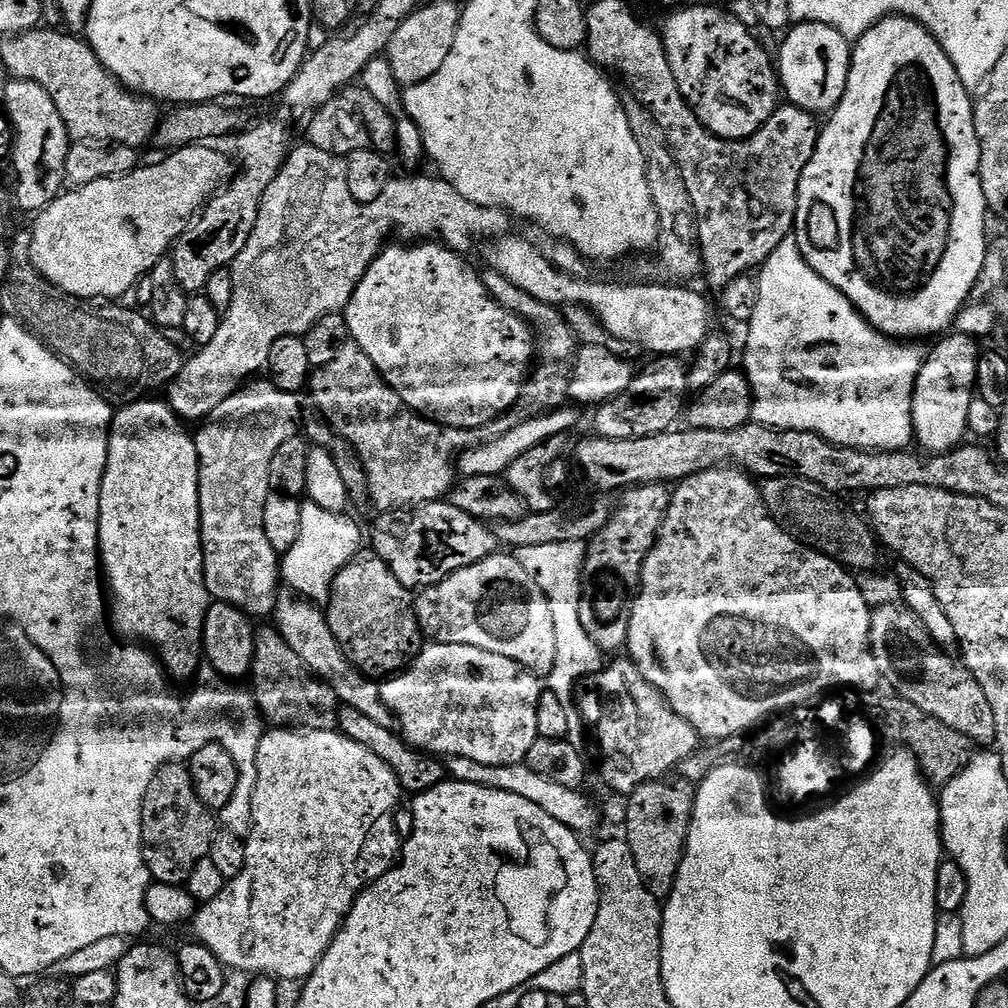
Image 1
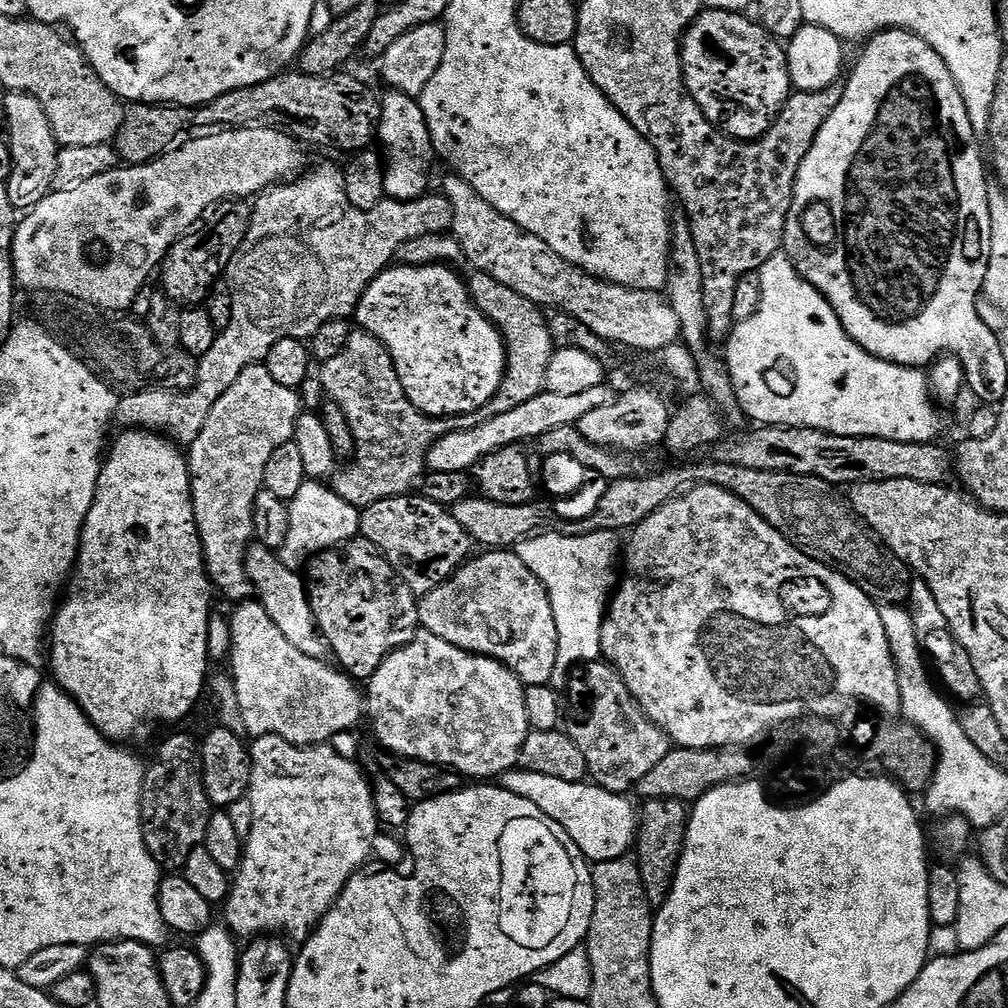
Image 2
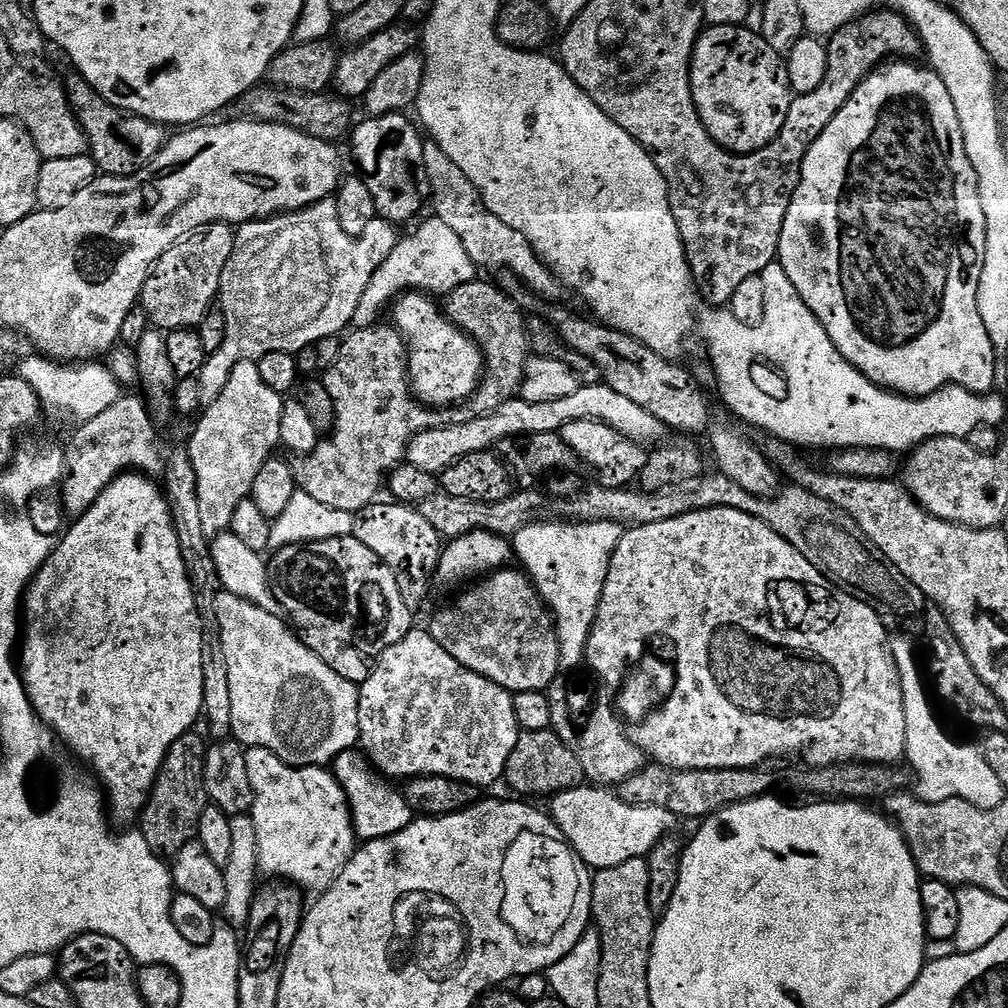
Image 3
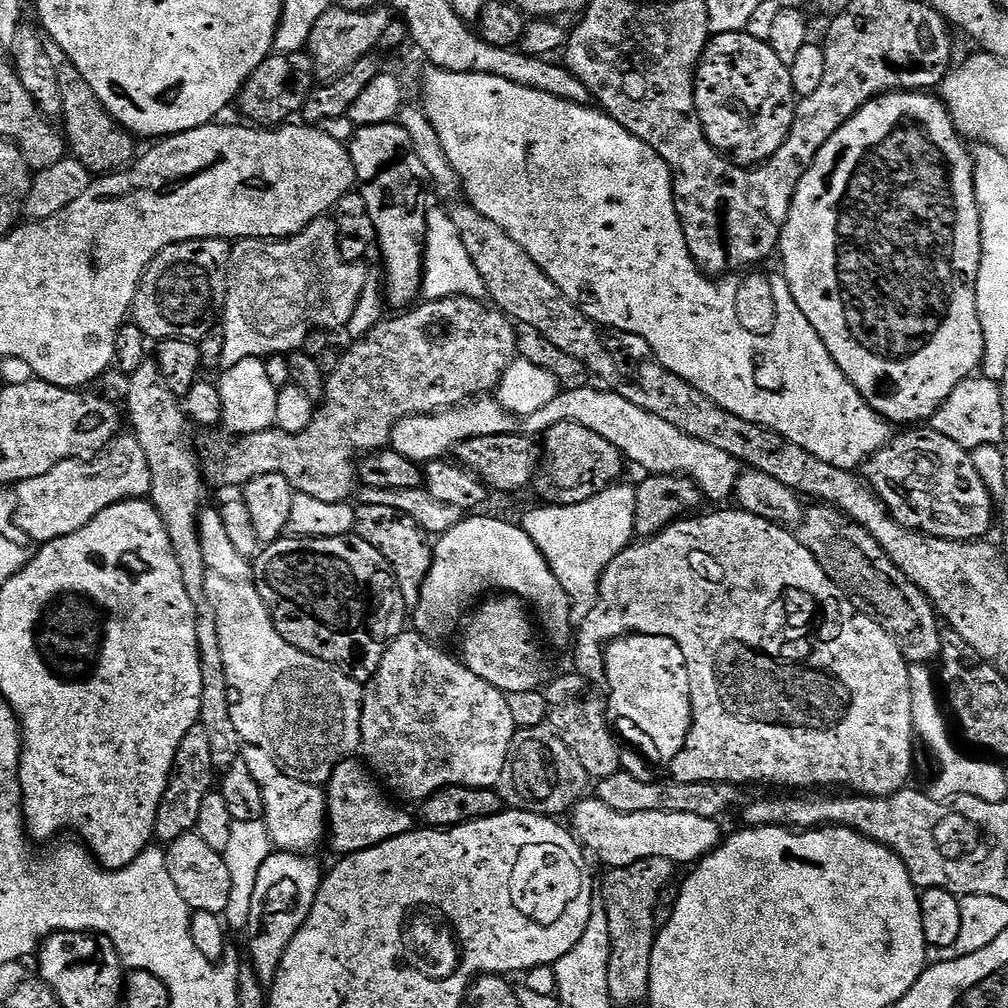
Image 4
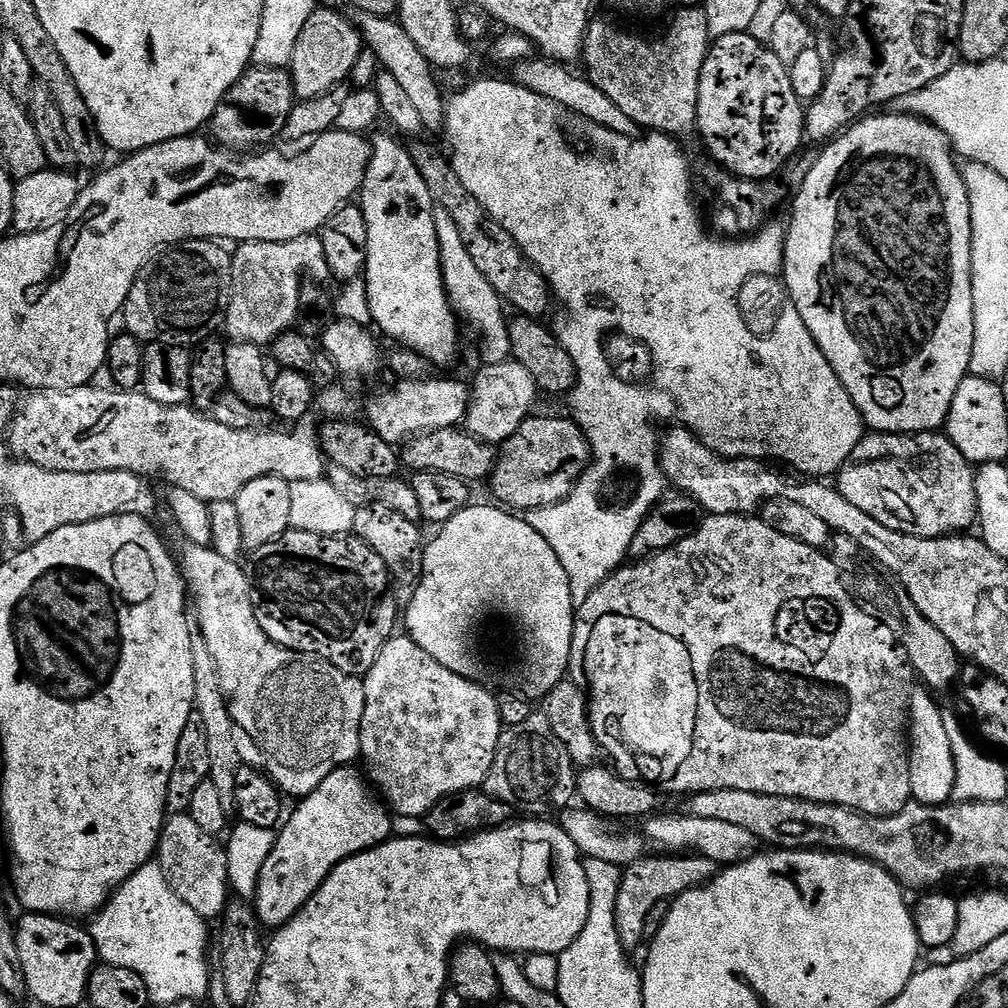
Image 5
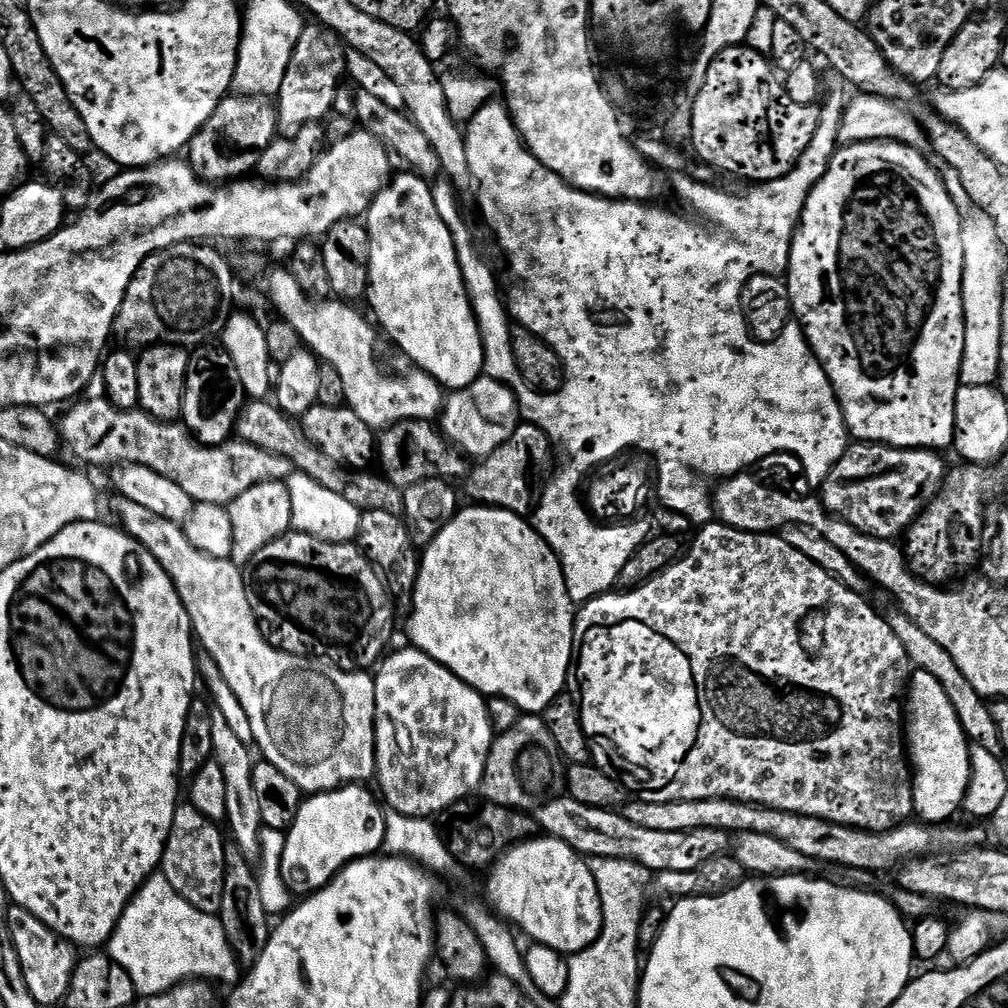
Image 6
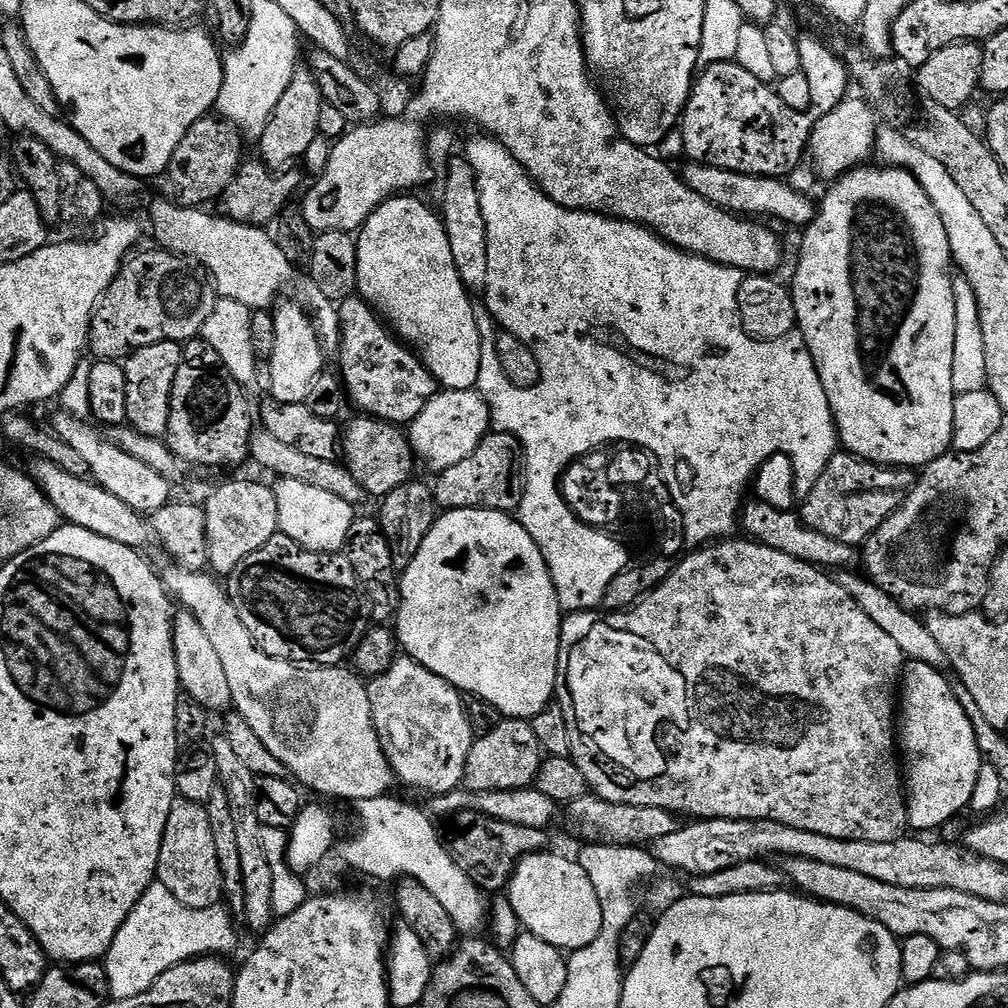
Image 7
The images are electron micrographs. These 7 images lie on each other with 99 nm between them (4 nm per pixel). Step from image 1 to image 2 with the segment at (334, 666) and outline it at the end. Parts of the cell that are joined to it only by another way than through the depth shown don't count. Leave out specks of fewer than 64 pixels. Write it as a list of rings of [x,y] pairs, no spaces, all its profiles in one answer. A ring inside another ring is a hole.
[[[258,542],[249,545],[244,566],[259,603],[264,605],[266,614],[274,618],[274,626],[278,626],[282,635],[297,650],[302,650],[302,654],[310,654],[310,658],[327,661],[330,649],[324,637],[320,635],[319,626],[316,625],[314,610],[308,601],[305,577],[297,569],[285,566],[273,549],[262,547]]]

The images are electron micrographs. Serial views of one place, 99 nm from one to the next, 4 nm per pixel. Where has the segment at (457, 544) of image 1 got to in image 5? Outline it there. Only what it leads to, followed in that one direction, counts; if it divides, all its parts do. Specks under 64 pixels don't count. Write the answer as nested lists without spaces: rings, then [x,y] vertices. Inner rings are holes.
[[[362,506],[354,514],[352,532],[355,539],[362,541],[382,562],[386,562],[391,587],[394,589],[397,605],[407,606],[414,598],[420,585],[420,571],[424,565],[424,549],[426,540],[420,537],[420,524],[410,522],[410,518],[402,518],[387,506]]]

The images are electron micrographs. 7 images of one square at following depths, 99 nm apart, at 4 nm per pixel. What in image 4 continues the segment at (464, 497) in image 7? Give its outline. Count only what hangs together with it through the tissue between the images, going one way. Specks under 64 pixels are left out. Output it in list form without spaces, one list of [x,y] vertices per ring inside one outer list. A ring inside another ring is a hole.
[[[558,422],[542,436],[542,463],[536,473],[534,489],[548,506],[581,504],[617,483],[626,469],[624,455],[606,442],[602,434],[594,434],[578,422]]]

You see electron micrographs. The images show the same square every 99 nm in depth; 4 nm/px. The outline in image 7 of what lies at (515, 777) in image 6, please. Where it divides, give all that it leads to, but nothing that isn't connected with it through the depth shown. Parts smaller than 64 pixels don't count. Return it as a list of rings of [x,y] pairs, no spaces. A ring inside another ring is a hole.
[[[515,718],[501,719],[484,737],[475,737],[470,750],[470,758],[466,758],[463,787],[470,792],[489,792],[490,790],[518,790],[530,788],[536,783],[536,775],[540,765],[544,763],[546,753],[538,742],[538,734],[534,734],[531,723]]]

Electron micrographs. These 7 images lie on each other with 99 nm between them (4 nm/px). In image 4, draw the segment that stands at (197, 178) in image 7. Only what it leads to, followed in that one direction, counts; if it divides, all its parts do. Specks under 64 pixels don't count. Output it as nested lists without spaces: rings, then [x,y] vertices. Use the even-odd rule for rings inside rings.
[[[307,51],[273,54],[262,61],[258,70],[250,74],[238,97],[240,112],[245,121],[261,128],[276,128],[293,119],[292,112],[303,109],[306,98],[314,87],[312,57]]]

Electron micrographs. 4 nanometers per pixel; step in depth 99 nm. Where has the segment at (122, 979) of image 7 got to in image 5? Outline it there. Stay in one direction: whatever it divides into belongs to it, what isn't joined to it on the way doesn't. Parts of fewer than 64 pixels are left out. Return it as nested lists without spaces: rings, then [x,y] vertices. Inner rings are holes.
[[[159,863],[143,864],[126,883],[120,885],[112,893],[107,904],[95,913],[96,950],[99,959],[106,964],[122,966],[126,970],[134,970],[142,982],[146,982],[148,995],[160,1004],[179,1005],[182,1000],[202,1001],[208,995],[209,957],[208,928],[209,925],[186,902],[182,902],[174,894],[174,890],[166,882],[166,874]]]

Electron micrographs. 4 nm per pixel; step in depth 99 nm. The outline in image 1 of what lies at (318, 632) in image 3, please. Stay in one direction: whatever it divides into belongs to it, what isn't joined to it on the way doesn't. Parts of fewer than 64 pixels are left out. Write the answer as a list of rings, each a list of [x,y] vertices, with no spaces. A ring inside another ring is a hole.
[[[371,550],[361,551],[350,563],[334,578],[332,583],[332,599],[326,605],[328,625],[338,638],[341,648],[344,649],[349,660],[361,672],[373,678],[387,678],[405,668],[415,660],[420,653],[426,637],[420,630],[420,623],[416,617],[416,602],[413,593],[382,562],[382,558]]]

